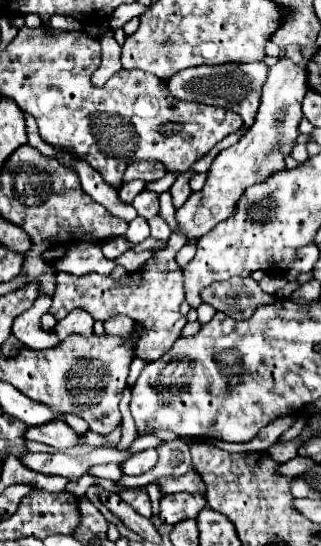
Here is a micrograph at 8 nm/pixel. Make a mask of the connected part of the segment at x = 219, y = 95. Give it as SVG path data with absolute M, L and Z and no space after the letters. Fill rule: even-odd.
M249 62L249 64L221 64L221 66L195 66L177 72L173 80L167 80L169 90L177 100L187 102L201 102L211 106L221 106L237 112L243 118L243 130L253 126L259 102L261 102L261 88L265 84L267 76L267 64L265 62ZM231 70L237 70L241 78L231 76Z

